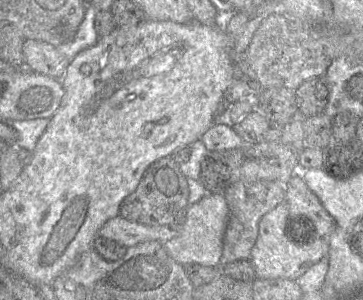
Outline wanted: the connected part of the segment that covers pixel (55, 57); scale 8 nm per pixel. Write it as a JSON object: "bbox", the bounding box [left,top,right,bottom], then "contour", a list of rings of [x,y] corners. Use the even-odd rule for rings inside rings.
{"bbox":[23,40,69,80],"contour":[[[40,40],[23,42],[24,64],[29,70],[61,80],[69,60],[55,46]]]}

